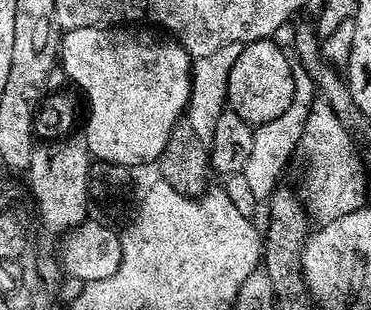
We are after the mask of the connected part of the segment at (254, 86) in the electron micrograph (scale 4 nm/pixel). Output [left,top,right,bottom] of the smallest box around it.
[226,39,295,126]

